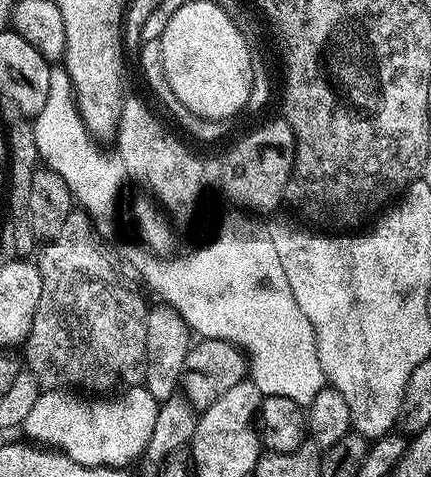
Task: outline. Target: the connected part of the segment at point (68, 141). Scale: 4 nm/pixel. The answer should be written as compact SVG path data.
M51 66L47 103L33 118L32 127L39 162L60 173L64 185L68 185L74 195L75 204L90 216L95 232L103 240L112 238L118 231L118 194L122 191L121 183L128 179L126 168L121 159L98 148L101 146L84 125L65 66Z

